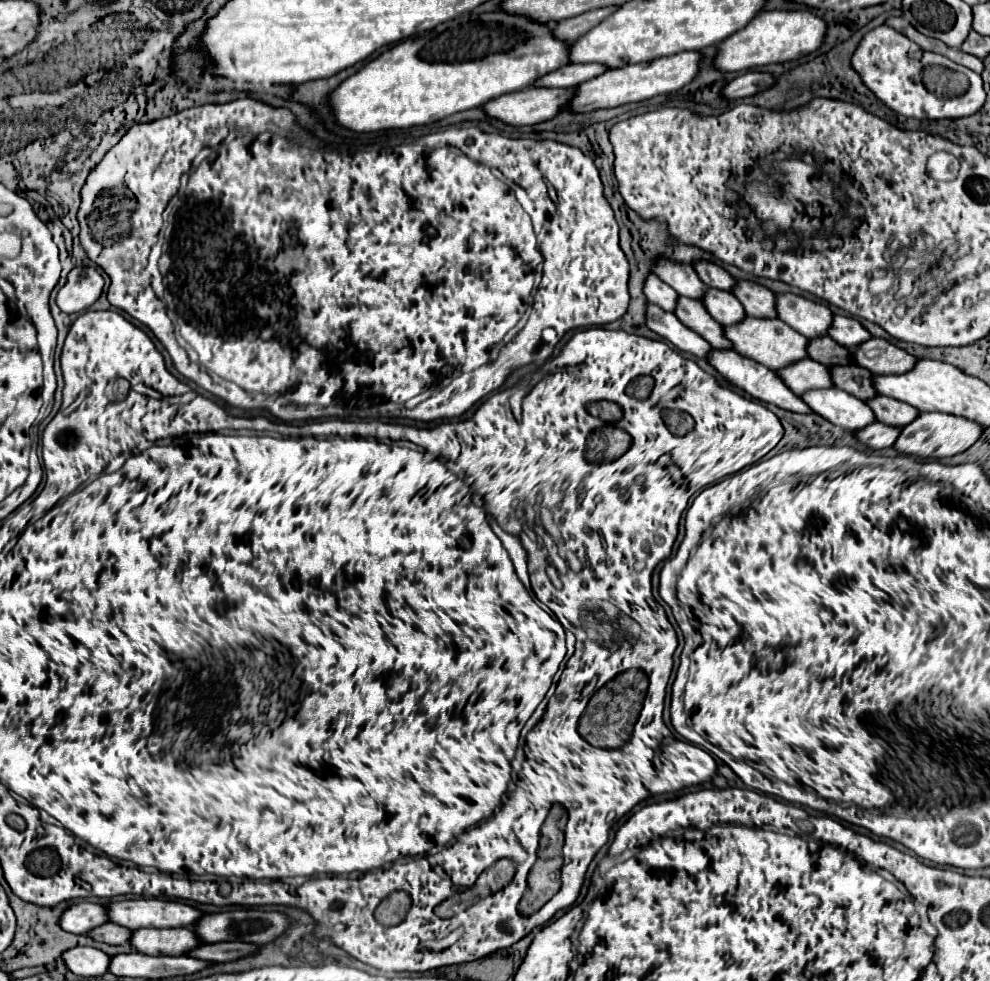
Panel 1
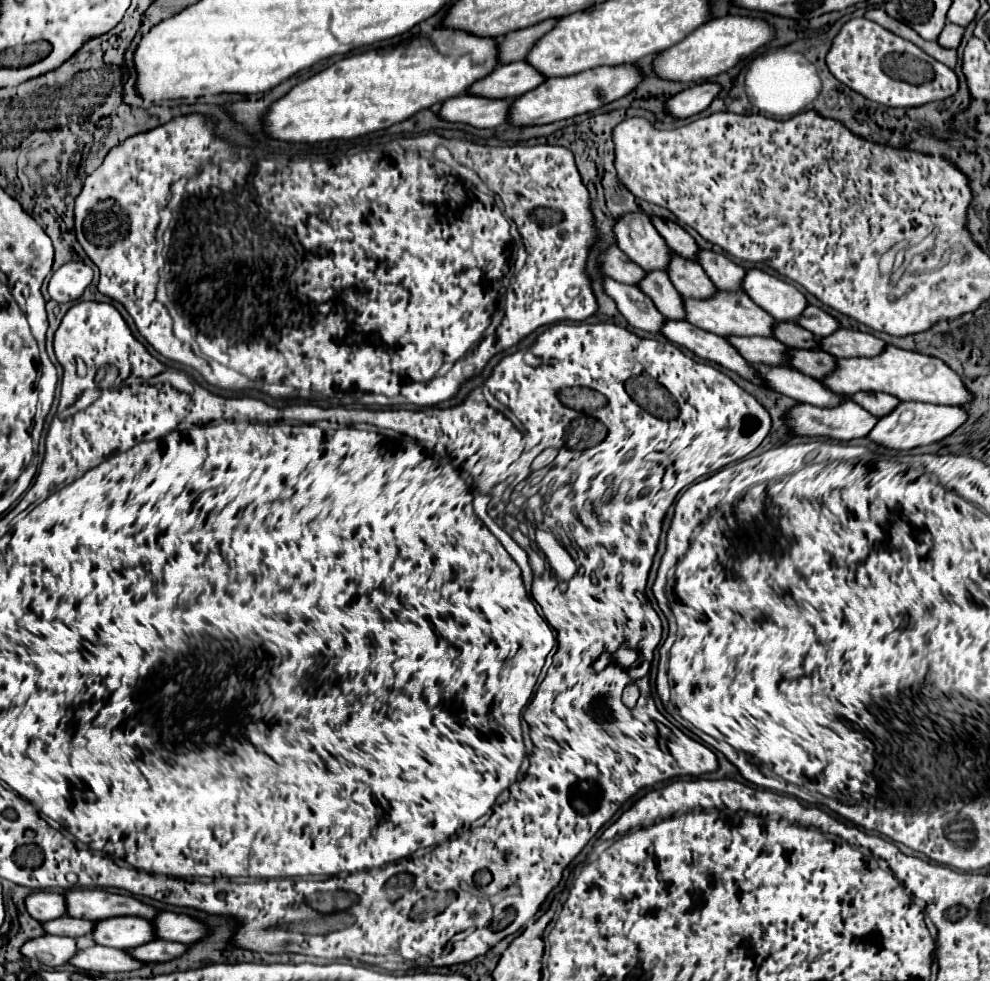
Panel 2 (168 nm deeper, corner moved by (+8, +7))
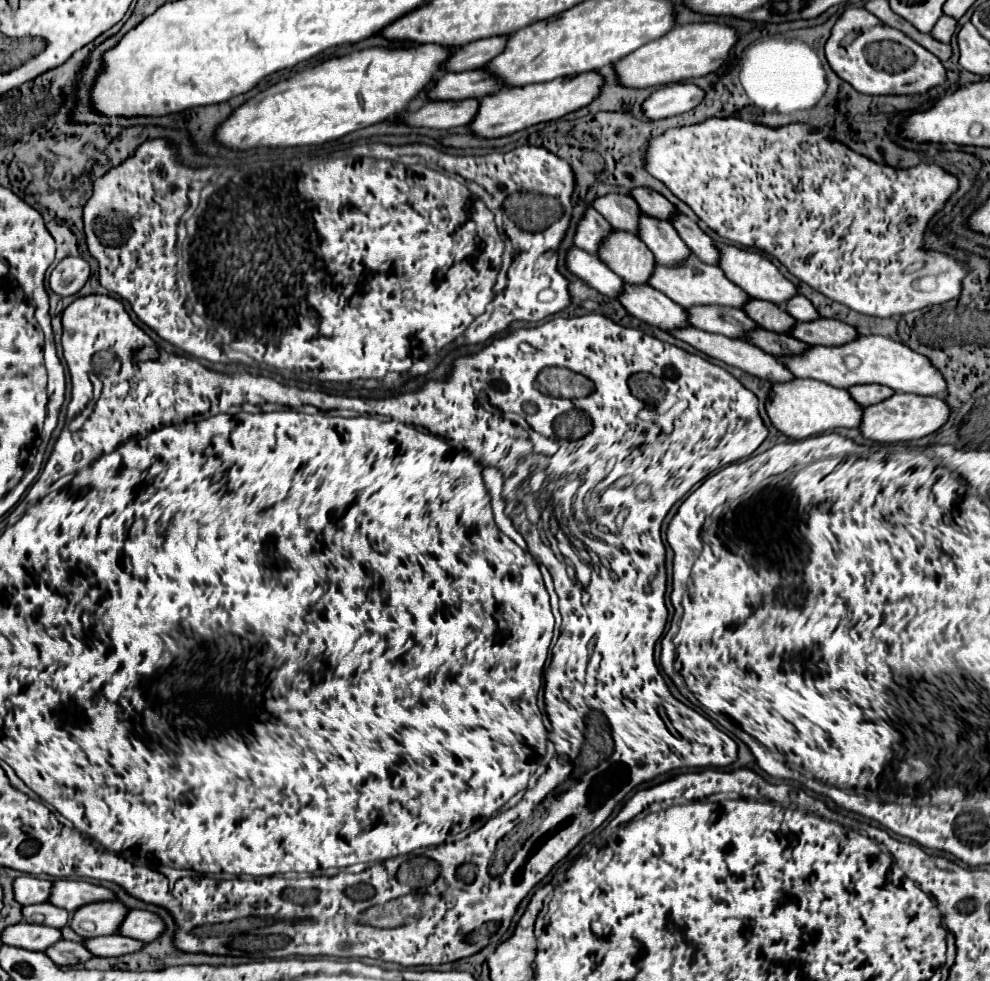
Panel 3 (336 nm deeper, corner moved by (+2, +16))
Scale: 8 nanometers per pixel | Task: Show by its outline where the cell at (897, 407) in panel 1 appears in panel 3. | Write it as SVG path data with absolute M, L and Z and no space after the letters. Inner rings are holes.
M880 384L852 386L852 388L848 388L848 392L860 406L872 406L872 404L878 404L880 400L886 400L888 396L892 396L892 390L888 386L880 386Z

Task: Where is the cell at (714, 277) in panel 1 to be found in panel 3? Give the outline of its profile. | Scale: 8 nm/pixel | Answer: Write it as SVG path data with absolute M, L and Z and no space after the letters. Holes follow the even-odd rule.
M632 188L630 196L634 198L634 202L638 204L640 212L660 218L660 220L670 220L672 214L676 212L676 208L658 192L650 190L650 188Z

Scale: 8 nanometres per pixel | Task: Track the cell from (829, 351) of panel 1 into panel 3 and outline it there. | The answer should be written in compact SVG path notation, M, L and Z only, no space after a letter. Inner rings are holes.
M748 300L742 310L764 330L772 330L772 332L790 332L794 320L792 316L788 316L780 306L772 304L772 302L762 302L762 300Z

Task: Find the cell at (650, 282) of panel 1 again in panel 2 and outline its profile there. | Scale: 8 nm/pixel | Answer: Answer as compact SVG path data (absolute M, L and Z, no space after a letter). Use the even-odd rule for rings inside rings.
M610 247L606 255L600 257L600 261L602 261L604 275L612 277L618 283L638 285L646 277L646 271L638 267L634 261L630 261L618 247Z

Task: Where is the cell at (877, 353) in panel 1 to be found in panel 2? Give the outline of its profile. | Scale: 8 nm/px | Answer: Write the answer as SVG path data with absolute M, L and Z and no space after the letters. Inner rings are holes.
M838 329L830 337L820 341L820 349L832 353L838 359L848 357L876 357L884 351L886 343L870 333L852 331L852 329Z

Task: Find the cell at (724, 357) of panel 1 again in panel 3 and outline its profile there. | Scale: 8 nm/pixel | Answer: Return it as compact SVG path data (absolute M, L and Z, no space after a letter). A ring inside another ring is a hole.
M626 284L620 290L618 302L626 308L634 318L658 326L662 330L682 328L686 326L686 310L676 302L668 300L662 292L656 292L648 284Z

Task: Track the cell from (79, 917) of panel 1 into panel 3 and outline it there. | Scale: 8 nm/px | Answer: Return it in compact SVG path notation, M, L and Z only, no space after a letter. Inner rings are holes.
M22 874L20 878L16 878L12 882L12 890L14 890L14 900L22 906L26 904L40 904L48 900L48 888L52 886L52 882L48 880L38 880L34 876Z

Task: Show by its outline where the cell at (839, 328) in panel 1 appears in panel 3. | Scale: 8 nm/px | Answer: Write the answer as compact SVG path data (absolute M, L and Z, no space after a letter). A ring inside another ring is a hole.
M800 294L786 302L786 312L788 312L796 322L808 322L808 320L820 318L818 312L812 308L812 304L808 304L808 300L806 300L804 296L800 296Z

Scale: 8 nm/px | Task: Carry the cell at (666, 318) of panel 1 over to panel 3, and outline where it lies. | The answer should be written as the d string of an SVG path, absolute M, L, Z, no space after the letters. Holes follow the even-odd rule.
M570 246L564 264L570 274L574 274L600 294L606 294L610 298L616 298L620 294L624 282L596 254L588 254L576 246Z

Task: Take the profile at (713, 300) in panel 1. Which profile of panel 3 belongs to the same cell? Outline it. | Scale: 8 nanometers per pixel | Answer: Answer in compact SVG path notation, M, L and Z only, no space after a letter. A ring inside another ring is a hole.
M640 214L638 220L638 238L654 254L656 264L674 266L690 254L688 246L676 236L676 230L668 220L658 220L646 214Z

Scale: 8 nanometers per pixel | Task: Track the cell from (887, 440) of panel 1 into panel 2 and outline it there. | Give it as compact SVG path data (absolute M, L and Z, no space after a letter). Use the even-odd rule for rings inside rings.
M844 401L834 409L814 407L814 405L796 405L788 413L788 427L796 435L808 437L830 437L838 441L850 441L866 437L878 419L854 401Z

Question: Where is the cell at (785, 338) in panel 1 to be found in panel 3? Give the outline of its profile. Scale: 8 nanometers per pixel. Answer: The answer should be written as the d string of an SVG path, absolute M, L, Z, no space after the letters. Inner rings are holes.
M690 254L682 264L678 266L654 266L652 276L648 278L648 284L660 292L664 292L672 302L690 308L696 304L716 304L716 306L734 306L734 308L742 308L742 304L746 304L746 296L744 292L740 292L740 288L736 288L736 284L728 282L724 272L718 266L712 264L704 264L698 256Z

